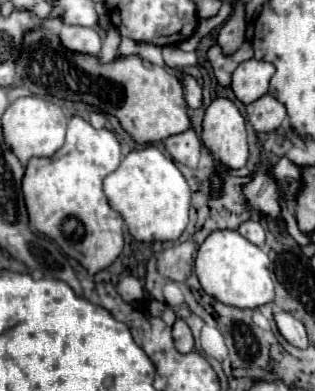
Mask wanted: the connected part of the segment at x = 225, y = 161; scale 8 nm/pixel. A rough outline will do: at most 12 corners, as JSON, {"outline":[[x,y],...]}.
{"outline":[[235,101],[205,109],[203,143],[221,167],[247,163],[247,127]]}

